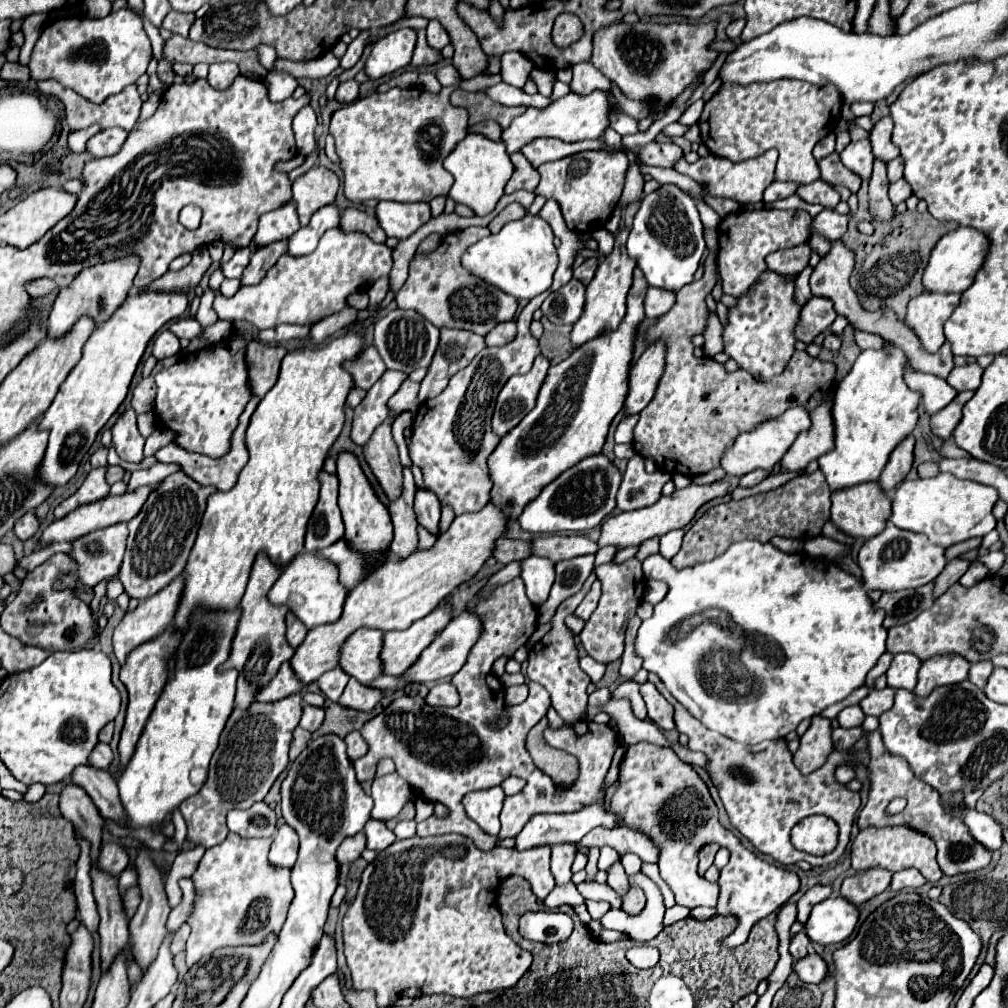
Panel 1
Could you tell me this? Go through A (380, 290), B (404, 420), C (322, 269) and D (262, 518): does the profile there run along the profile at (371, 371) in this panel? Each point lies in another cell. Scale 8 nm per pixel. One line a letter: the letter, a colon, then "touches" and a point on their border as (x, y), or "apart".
A: apart
B: apart
C: apart
D: touches (349, 371)

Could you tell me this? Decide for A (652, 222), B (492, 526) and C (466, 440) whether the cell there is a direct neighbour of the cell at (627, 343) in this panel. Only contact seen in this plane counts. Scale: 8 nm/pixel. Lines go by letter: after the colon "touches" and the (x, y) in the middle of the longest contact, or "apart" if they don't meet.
A: touches (643, 276)
B: touches (501, 506)
C: touches (488, 469)

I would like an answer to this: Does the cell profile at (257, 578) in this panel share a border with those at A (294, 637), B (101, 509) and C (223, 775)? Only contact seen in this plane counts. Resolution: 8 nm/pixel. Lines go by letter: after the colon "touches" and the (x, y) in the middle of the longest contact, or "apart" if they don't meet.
A: touches (285, 632)
B: apart
C: touches (243, 708)

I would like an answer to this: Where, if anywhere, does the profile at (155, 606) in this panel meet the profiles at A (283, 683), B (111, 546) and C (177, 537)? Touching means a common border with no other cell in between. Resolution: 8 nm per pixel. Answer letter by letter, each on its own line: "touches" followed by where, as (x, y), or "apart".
A: apart
B: apart
C: touches (162, 588)

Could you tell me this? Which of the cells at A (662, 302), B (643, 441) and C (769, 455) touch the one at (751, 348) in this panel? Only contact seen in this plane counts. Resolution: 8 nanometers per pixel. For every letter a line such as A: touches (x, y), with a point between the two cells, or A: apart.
A: apart
B: touches (773, 375)
C: apart

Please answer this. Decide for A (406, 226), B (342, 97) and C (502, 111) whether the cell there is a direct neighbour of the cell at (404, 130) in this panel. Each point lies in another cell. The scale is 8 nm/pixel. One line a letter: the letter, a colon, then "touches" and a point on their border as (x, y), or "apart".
A: touches (403, 201)
B: touches (352, 101)
C: touches (458, 106)

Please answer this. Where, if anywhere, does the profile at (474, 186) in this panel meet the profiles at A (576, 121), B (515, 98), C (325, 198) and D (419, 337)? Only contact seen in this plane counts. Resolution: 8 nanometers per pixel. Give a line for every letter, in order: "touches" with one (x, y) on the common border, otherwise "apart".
A: touches (505, 147)
B: apart
C: apart
D: apart

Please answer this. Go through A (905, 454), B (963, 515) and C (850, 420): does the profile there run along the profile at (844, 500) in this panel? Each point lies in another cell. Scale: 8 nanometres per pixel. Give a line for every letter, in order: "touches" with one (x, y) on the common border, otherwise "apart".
A: touches (882, 488)
B: touches (890, 508)
C: touches (855, 486)

